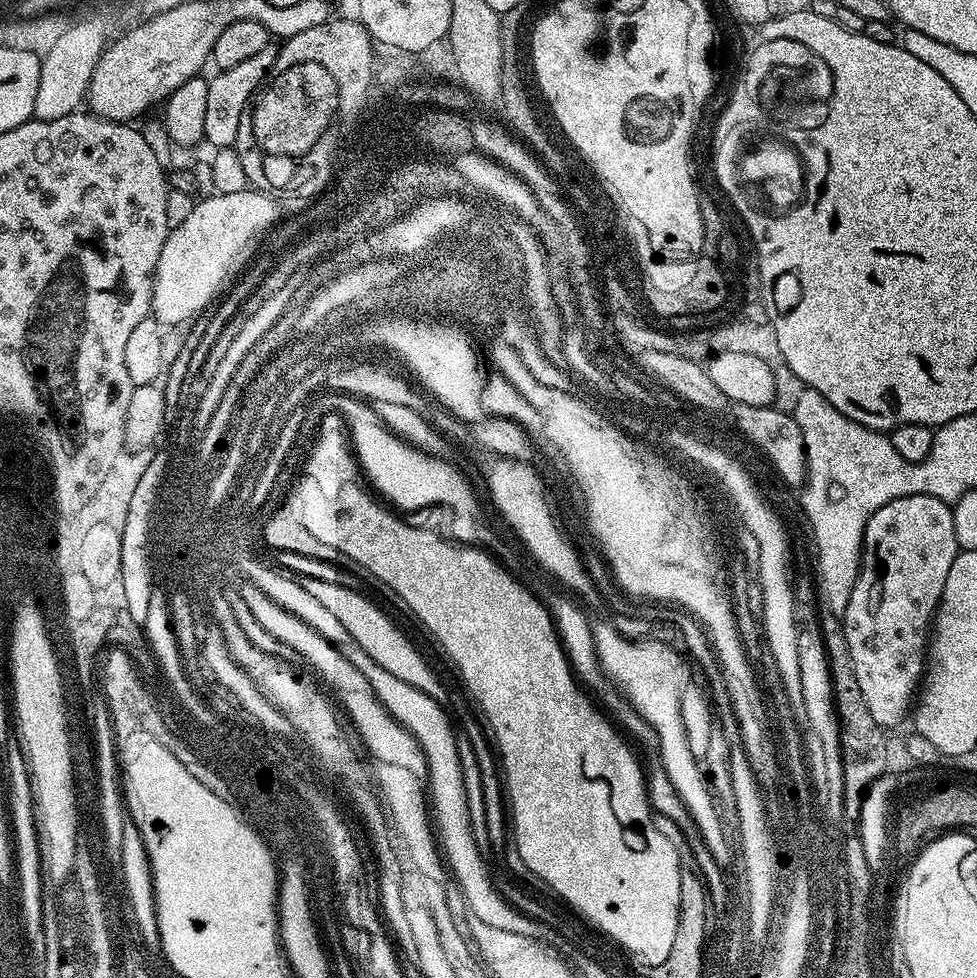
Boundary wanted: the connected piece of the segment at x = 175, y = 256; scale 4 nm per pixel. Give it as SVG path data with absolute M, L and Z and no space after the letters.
M245 190L240 193L216 192L197 199L195 208L187 215L186 222L171 229L162 246L156 276L152 279L151 315L159 320L161 325L168 326L184 324L187 320L194 319L200 311L203 313L225 291L226 285L235 281L255 258L262 241L269 235L267 232L275 226L276 219L280 216L280 208L275 203L279 204L271 195L259 190Z

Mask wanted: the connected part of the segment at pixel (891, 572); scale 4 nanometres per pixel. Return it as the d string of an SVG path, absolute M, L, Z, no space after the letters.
M910 494L902 498L894 498L894 502L886 502L882 510L874 510L870 522L864 527L864 546L860 549L860 573L854 582L854 590L850 590L850 602L843 614L844 633L846 642L849 643L850 658L853 660L854 675L858 678L859 687L862 689L862 698L866 698L866 706L870 706L870 715L874 722L885 730L892 730L895 724L904 720L904 715L909 715L914 704L914 697L918 692L918 685L926 671L926 649L930 644L930 625L936 615L936 608L942 598L942 590L946 586L946 578L950 575L950 566L954 566L954 558L959 554L958 538L954 538L954 518L952 505L944 500L934 498L930 494Z

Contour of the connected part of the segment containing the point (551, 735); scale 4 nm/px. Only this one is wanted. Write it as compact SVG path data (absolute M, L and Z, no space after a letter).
M325 415L315 433L314 442L316 445L313 446L312 453L304 464L304 473L301 476L299 474L287 499L287 511L292 511L292 520L305 527L310 534L334 546L334 549L342 554L348 555L351 562L364 566L369 577L377 576L386 587L393 588L404 599L405 606L432 631L433 638L444 647L445 654L452 659L453 666L460 671L460 676L464 679L469 694L472 695L469 697L475 704L482 706L486 718L490 718L490 726L494 726L495 747L498 749L498 760L502 765L506 800L512 813L510 831L516 839L513 840L514 847L518 850L522 862L530 869L537 881L545 880L548 883L547 887L560 894L566 905L575 910L583 910L586 916L592 916L599 931L613 936L621 947L625 948L629 945L636 948L640 956L648 956L652 960L664 959L674 943L675 930L678 929L678 910L680 909L678 890L682 861L676 853L675 846L672 845L671 838L666 833L659 832L655 822L652 821L654 809L648 802L644 770L637 753L629 747L625 737L617 731L612 721L604 713L588 708L584 696L580 696L580 692L572 688L572 680L568 680L568 668L564 668L564 660L560 660L560 649L556 648L556 641L551 640L552 628L548 628L548 619L544 617L544 612L540 612L540 608L536 608L536 604L532 604L532 600L528 600L528 596L524 596L524 592L520 592L520 588L516 588L516 584L512 584L512 580L508 580L508 576L504 576L504 572L500 572L500 568L496 568L496 564L492 564L488 556L480 556L480 552L461 554L450 552L444 544L439 544L439 541L434 541L434 537L428 536L428 532L412 532L412 528L404 528L404 524L396 526L396 520L388 516L388 507L377 499L373 489L366 483L365 474L361 471L360 463L350 443L348 429L341 426L340 420L332 420Z

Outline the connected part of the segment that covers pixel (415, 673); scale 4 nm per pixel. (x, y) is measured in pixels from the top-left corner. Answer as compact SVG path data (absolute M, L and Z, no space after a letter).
M297 571L295 580L302 590L308 591L322 606L327 606L330 611L342 621L342 626L354 634L354 639L362 645L362 650L373 658L378 665L385 667L390 674L399 678L407 685L421 687L426 694L433 695L435 699L446 698L448 692L444 684L436 676L435 672L429 668L423 656L417 648L408 640L403 630L379 608L372 600L367 600L360 592L355 592L352 588L343 588L340 584L335 584L332 580L322 580L316 576L307 576L306 573Z

